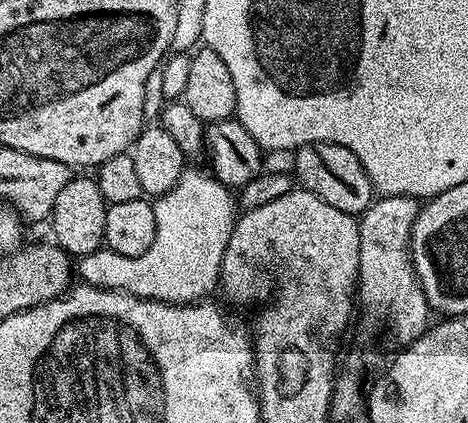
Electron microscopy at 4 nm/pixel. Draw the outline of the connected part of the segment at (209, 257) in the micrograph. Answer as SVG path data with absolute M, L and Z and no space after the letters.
M189 168L169 193L155 198L154 243L150 243L146 255L119 257L114 250L101 247L79 258L79 280L100 289L119 289L121 293L169 301L172 305L191 305L217 292L226 243L230 243L236 225L238 201L215 177L204 173Z

